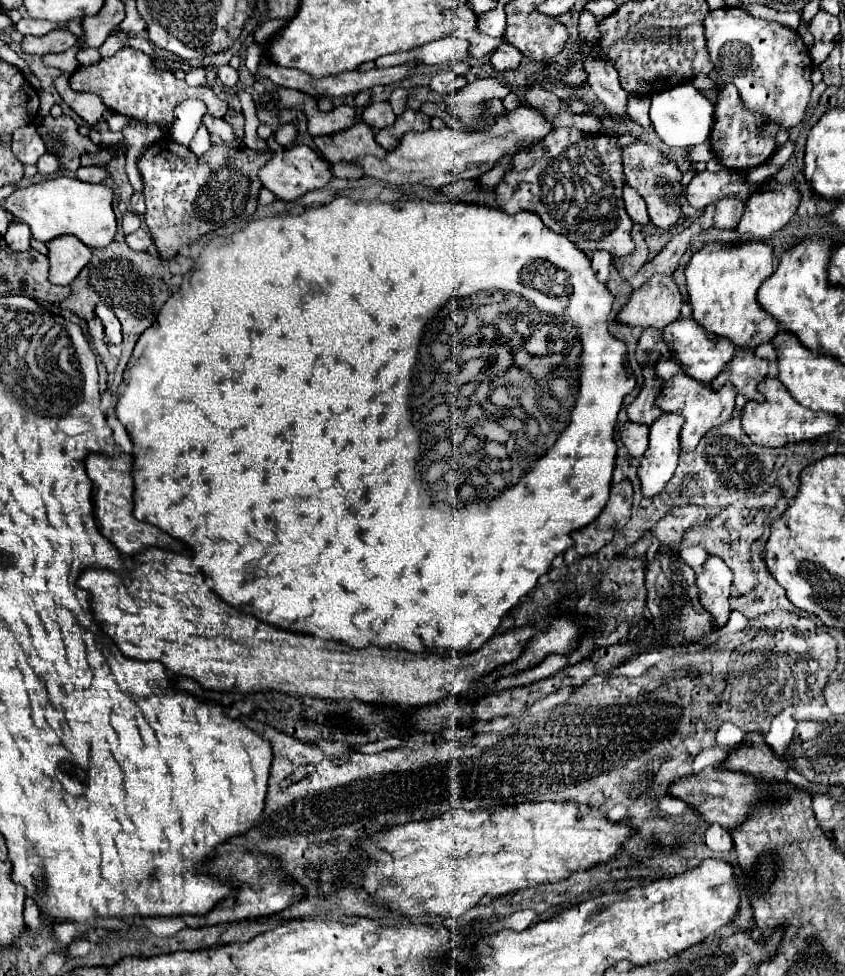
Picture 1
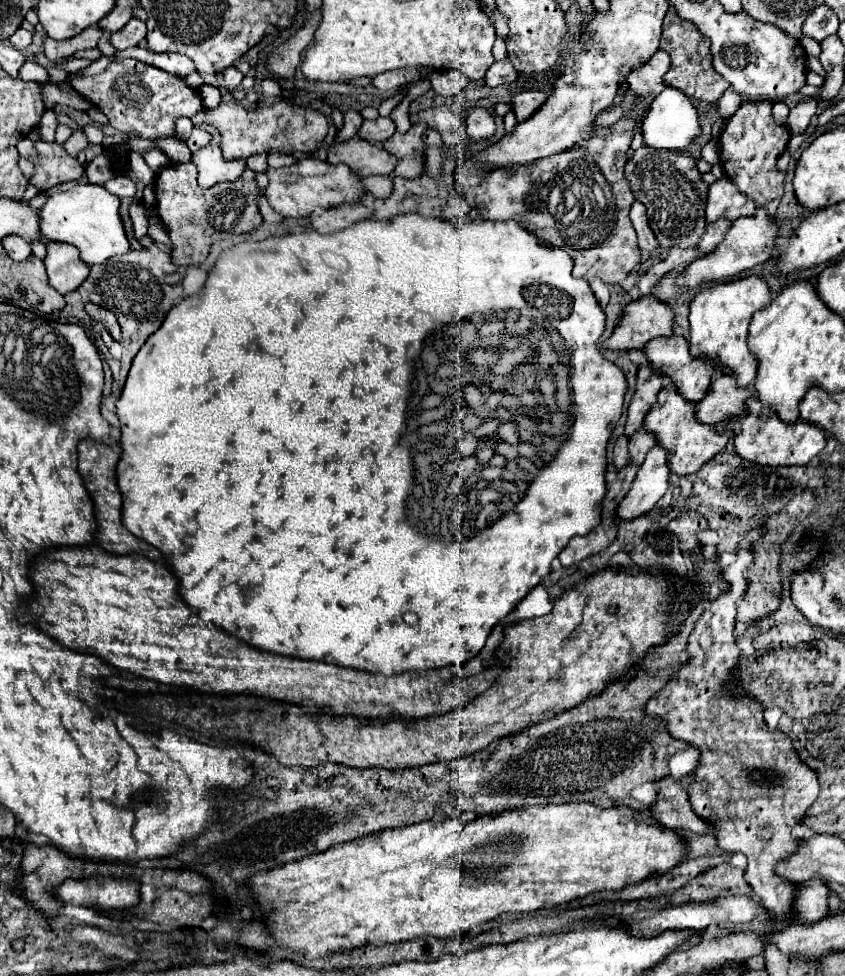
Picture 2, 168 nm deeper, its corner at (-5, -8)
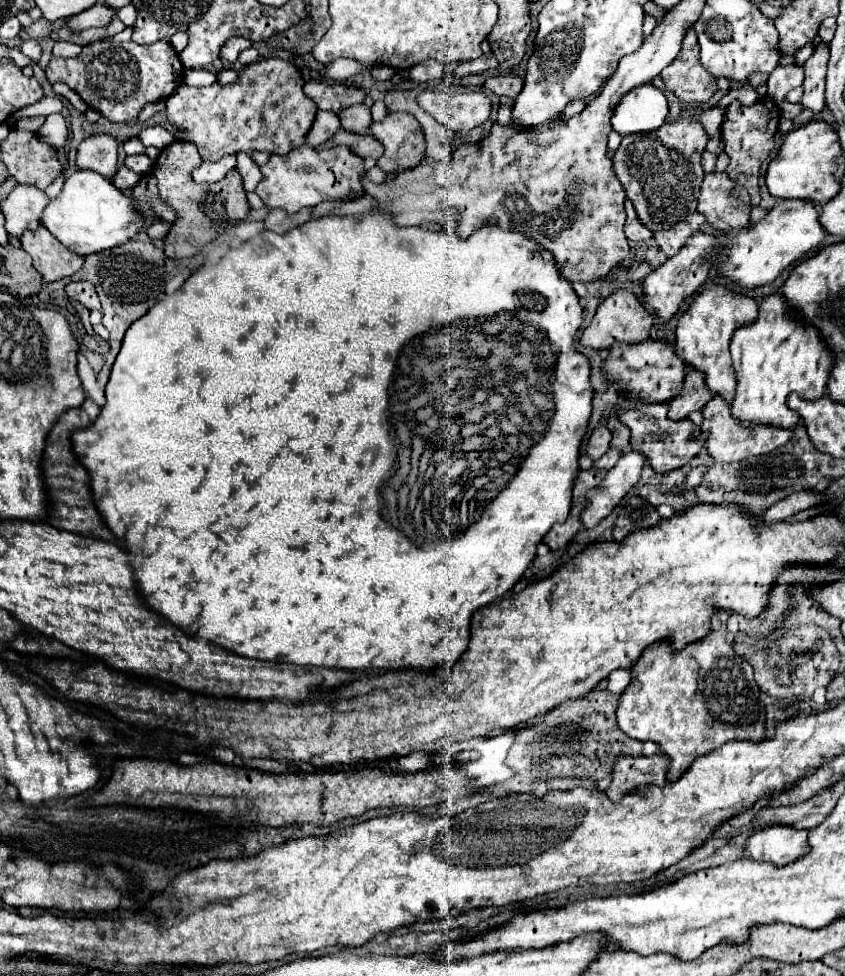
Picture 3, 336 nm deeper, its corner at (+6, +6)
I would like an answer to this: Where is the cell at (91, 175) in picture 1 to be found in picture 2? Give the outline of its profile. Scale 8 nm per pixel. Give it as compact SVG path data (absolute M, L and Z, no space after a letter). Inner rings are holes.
M116 176L104 184L104 188L118 198L132 198L136 194L136 184L128 176Z

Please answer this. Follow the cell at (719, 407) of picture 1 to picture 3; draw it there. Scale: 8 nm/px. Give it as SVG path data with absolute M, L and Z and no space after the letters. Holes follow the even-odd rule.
M627 400L629 406L625 406L623 412L619 412L619 420L623 424L629 426L631 430L631 448L639 450L647 456L649 464L653 466L655 472L665 474L671 472L675 468L685 466L693 456L699 454L699 450L703 448L703 440L701 438L691 438L695 432L695 424L691 420L669 420L667 410L669 410L669 402L637 402L637 400Z

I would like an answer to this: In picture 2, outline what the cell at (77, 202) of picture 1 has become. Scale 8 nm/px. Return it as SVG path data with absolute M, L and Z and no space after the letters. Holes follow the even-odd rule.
M76 184L72 190L52 194L38 214L44 240L74 244L88 266L102 264L104 260L130 250L130 242L126 240L120 218L120 198L110 194L104 186Z

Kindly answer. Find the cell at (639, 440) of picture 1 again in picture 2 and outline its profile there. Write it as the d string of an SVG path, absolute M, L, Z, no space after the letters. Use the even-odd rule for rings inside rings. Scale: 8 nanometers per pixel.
M616 442L614 444L614 466L616 468L624 468L630 460L630 454L628 454L628 448L624 442Z

